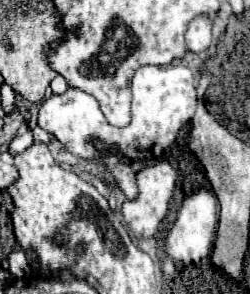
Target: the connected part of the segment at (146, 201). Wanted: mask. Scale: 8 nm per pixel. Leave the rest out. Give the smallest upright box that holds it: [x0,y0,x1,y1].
[121,161,177,237]

